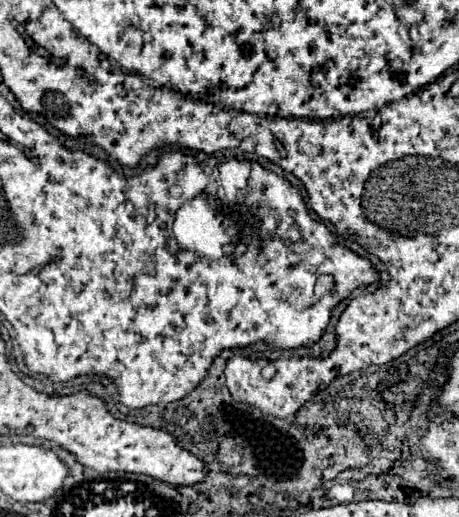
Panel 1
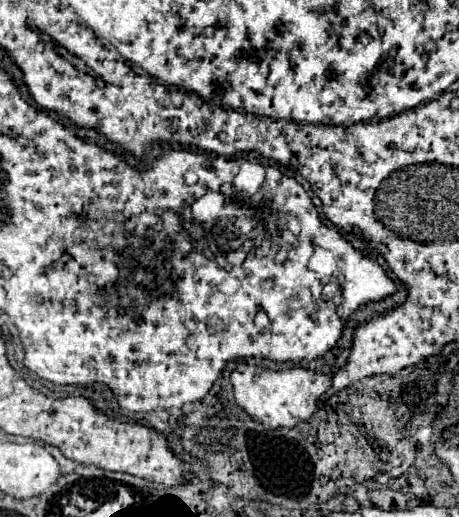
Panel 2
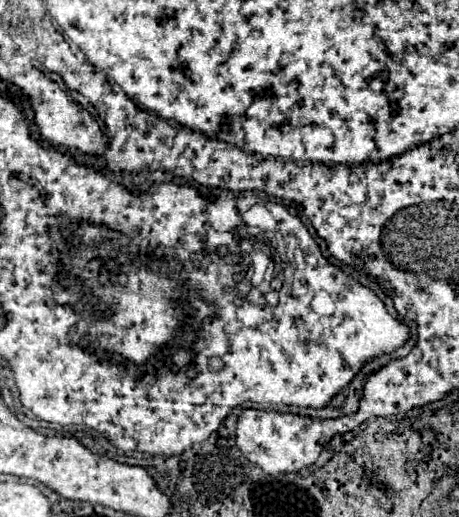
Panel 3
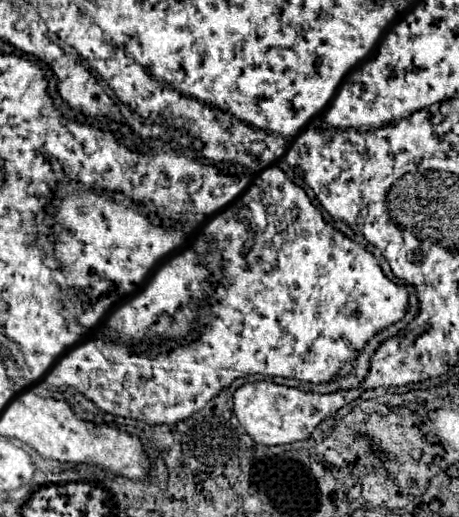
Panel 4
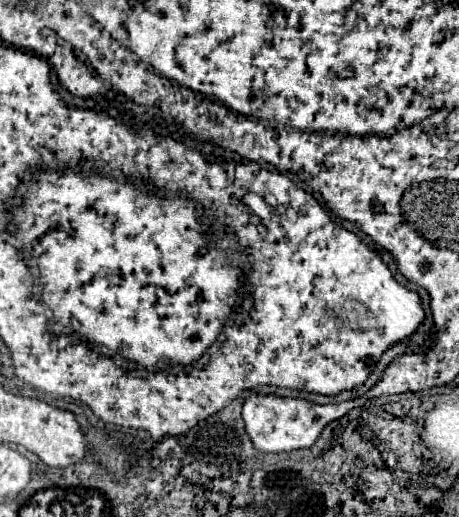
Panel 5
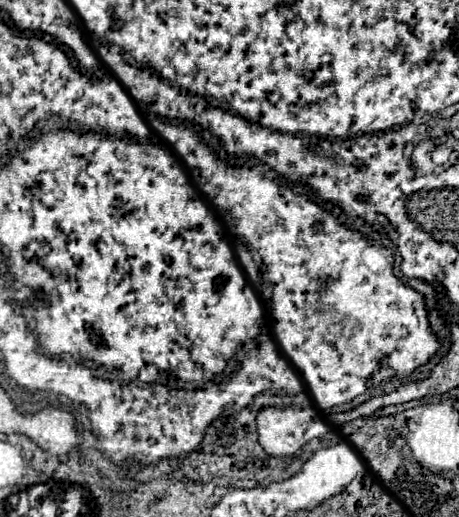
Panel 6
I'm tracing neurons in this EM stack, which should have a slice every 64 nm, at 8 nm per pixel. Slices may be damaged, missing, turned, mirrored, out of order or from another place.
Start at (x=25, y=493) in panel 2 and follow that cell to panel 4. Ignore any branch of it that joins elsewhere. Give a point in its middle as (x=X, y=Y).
(x=0, y=464)

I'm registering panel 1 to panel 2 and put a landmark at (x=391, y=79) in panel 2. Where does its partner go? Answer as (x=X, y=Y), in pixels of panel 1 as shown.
(x=377, y=71)

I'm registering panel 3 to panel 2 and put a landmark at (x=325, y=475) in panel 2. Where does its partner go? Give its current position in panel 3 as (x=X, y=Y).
(x=327, y=516)

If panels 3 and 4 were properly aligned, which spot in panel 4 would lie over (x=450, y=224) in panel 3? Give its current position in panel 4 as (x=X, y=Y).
(x=449, y=194)

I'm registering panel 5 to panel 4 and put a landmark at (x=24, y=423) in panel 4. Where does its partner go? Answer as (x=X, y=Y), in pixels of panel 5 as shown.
(x=32, y=431)

